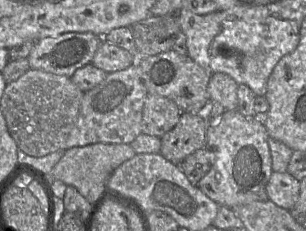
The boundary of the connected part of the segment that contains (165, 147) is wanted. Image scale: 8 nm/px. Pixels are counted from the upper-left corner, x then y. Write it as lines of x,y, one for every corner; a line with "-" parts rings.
205,111
202,114
181,113
176,126
160,138
160,154
179,164
188,155
206,147
207,128

